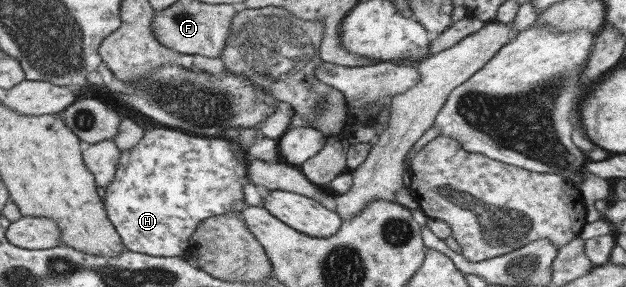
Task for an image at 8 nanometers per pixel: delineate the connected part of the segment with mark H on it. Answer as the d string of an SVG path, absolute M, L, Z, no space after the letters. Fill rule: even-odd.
M164 126L144 130L135 146L119 152L114 175L103 189L104 199L101 202L106 217L128 251L154 257L182 257L200 221L228 210L240 213L246 207L242 179L234 175L233 169L241 161L246 164L247 159L246 154L233 152L228 136L196 136Z

